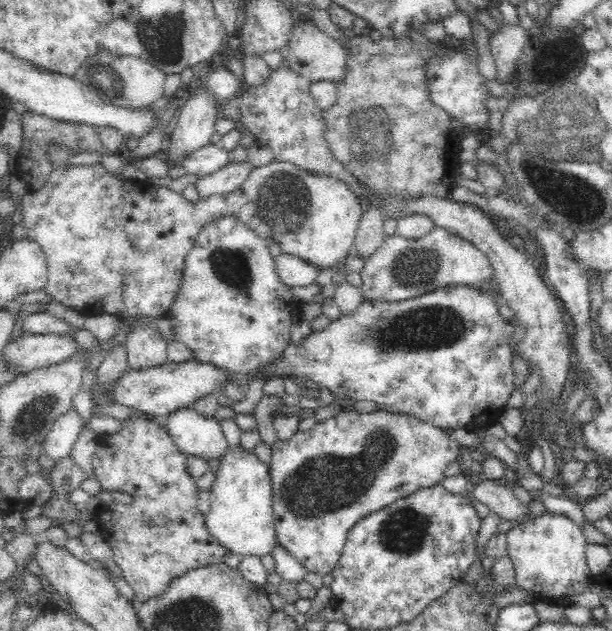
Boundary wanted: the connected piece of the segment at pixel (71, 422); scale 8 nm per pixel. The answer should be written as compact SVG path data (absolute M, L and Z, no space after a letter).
M73 408L69 414L61 417L52 426L50 434L46 436L46 440L42 443L43 453L55 463L70 456L81 424L84 424L84 420Z

